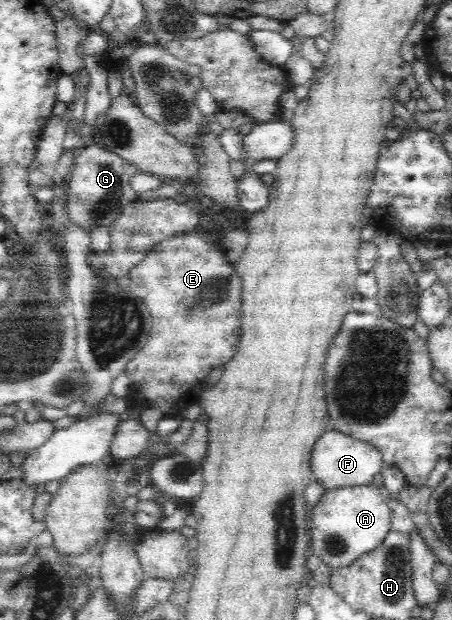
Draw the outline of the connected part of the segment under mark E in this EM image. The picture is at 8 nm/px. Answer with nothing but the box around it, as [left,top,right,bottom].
[117,231,242,417]

